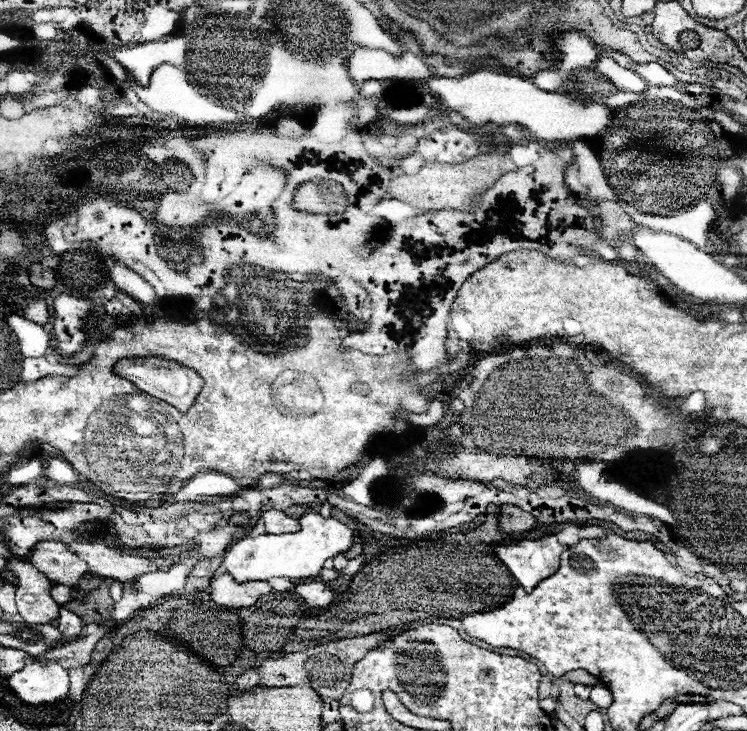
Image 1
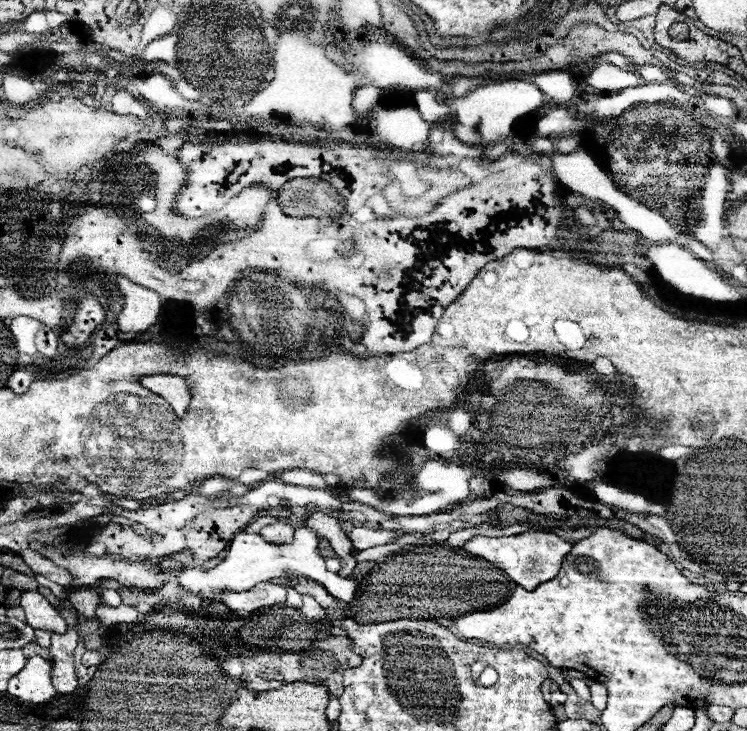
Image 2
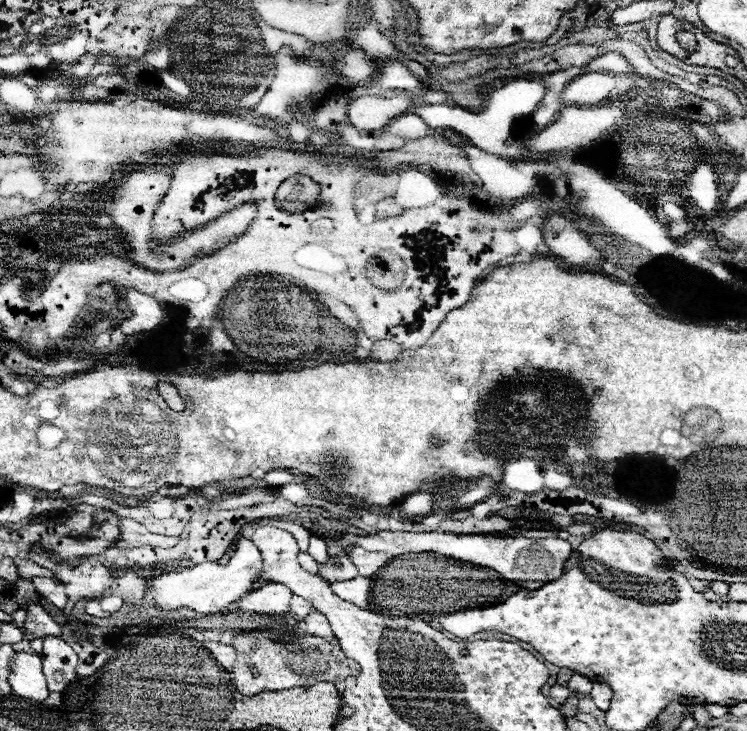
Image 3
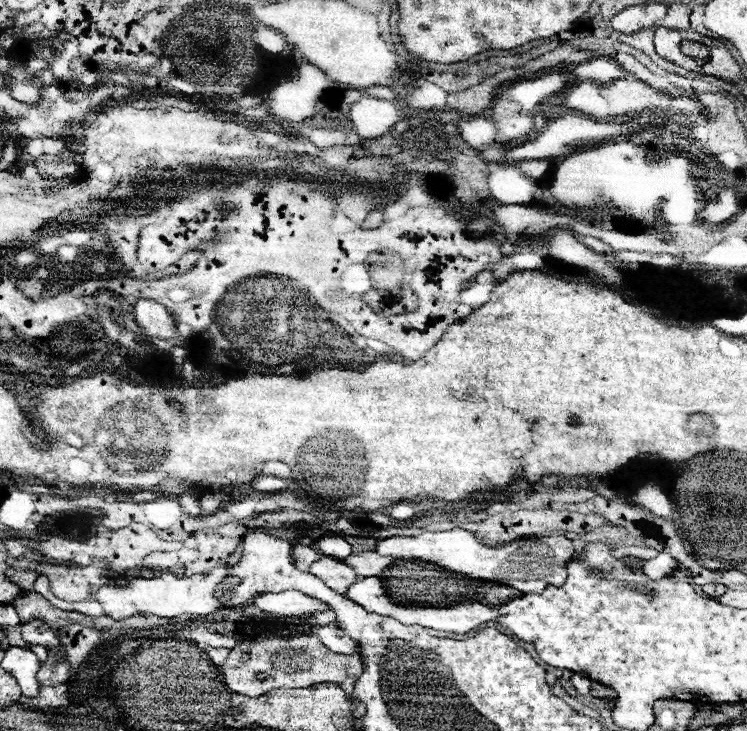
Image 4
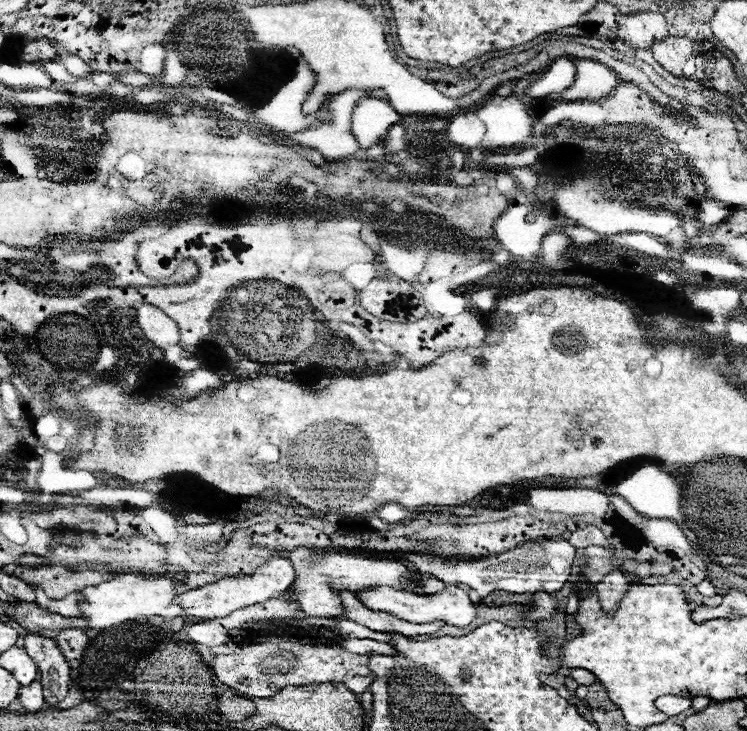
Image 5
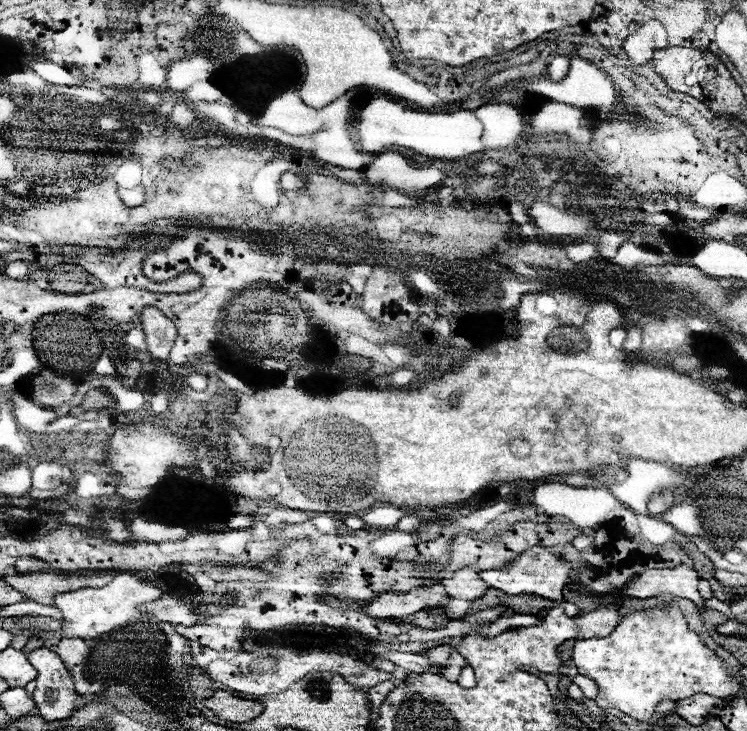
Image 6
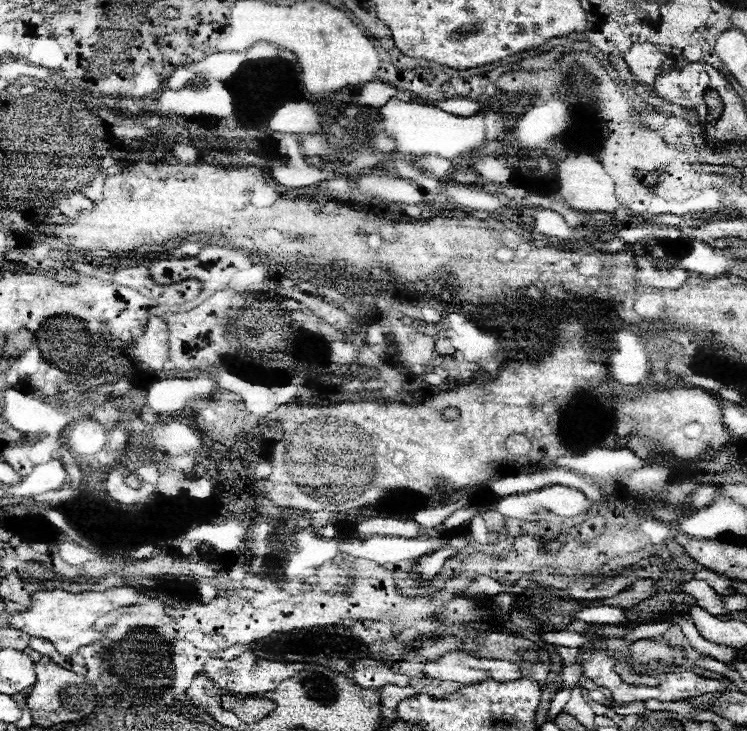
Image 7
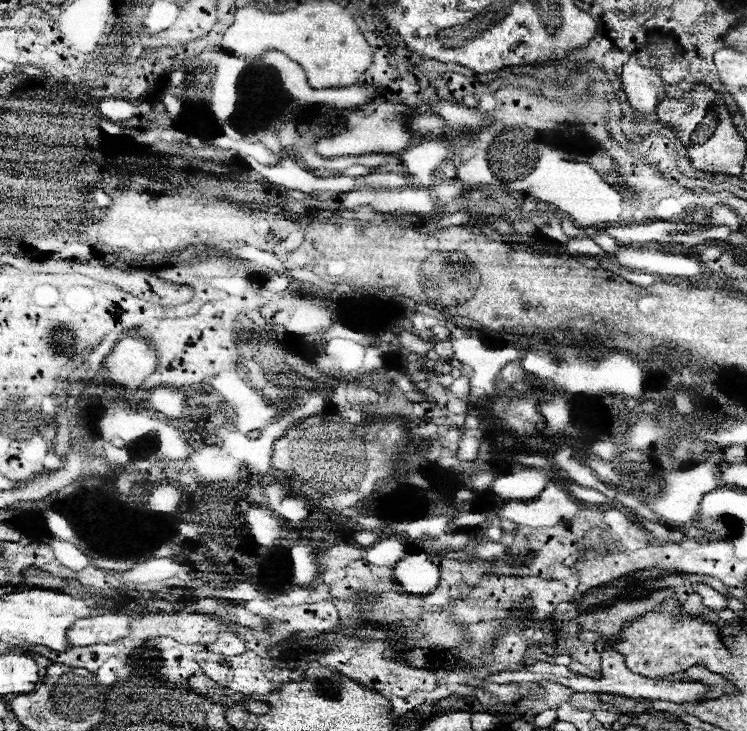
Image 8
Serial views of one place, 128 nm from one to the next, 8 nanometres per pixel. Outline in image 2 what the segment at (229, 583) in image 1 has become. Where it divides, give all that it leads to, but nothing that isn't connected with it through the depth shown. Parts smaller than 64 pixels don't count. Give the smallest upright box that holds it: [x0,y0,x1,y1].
[220,582,286,612]

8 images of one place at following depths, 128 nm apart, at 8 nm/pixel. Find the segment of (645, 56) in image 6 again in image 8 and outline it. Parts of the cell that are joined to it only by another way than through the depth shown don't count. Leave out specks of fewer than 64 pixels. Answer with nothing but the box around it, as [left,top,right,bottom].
[622,56,664,114]

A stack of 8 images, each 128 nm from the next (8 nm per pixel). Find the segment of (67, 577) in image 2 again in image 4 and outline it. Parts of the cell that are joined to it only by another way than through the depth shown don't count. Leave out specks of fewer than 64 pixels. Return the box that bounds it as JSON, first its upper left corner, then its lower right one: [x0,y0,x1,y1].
[6,568,40,592]

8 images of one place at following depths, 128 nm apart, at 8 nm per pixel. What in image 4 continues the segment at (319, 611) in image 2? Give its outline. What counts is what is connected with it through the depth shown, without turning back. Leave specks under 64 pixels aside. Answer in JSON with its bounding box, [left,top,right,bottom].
[312,624,356,654]

